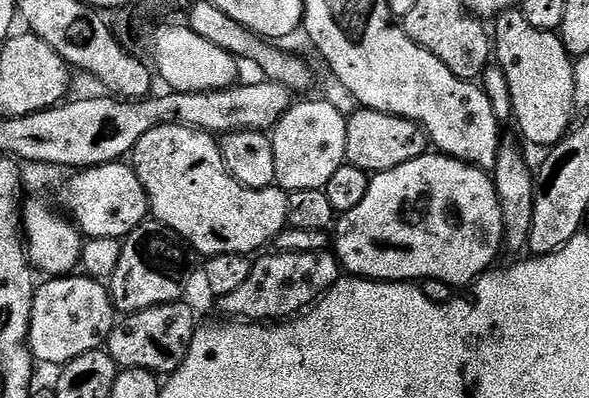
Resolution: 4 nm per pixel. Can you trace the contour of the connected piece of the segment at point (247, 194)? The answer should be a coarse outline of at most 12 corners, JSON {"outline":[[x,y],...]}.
{"outline":[[175,123],[130,164],[151,216],[201,258],[255,254],[288,193],[248,189],[219,140]]}

